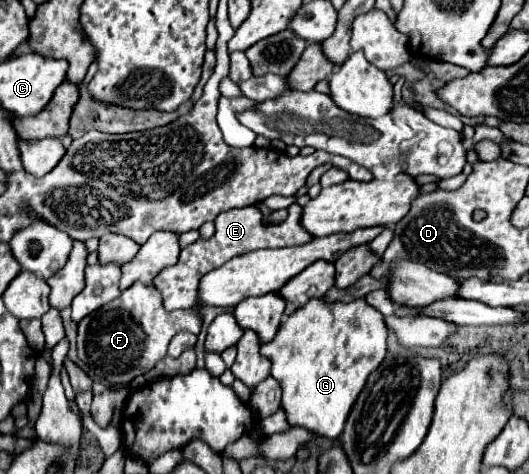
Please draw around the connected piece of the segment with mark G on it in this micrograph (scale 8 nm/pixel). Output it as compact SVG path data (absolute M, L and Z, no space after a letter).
M363 298L349 304L343 302L325 304L323 300L309 300L303 308L295 310L281 324L273 342L261 346L261 354L271 362L271 376L279 382L283 390L281 408L287 416L289 426L299 426L315 436L337 440L357 400L357 394L363 390L367 382L367 376L385 358L385 340L387 340L387 326L383 322L383 316L375 308L367 306Z

